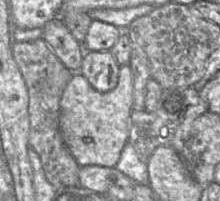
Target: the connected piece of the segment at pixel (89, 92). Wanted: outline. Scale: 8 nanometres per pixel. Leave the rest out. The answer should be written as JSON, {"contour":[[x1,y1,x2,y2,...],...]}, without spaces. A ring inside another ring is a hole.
{"contour":[[129,65,120,66,117,86,109,92,95,90,80,73,74,73,60,100,59,129,69,152,80,166,115,167,128,143,133,111,133,77]]}

